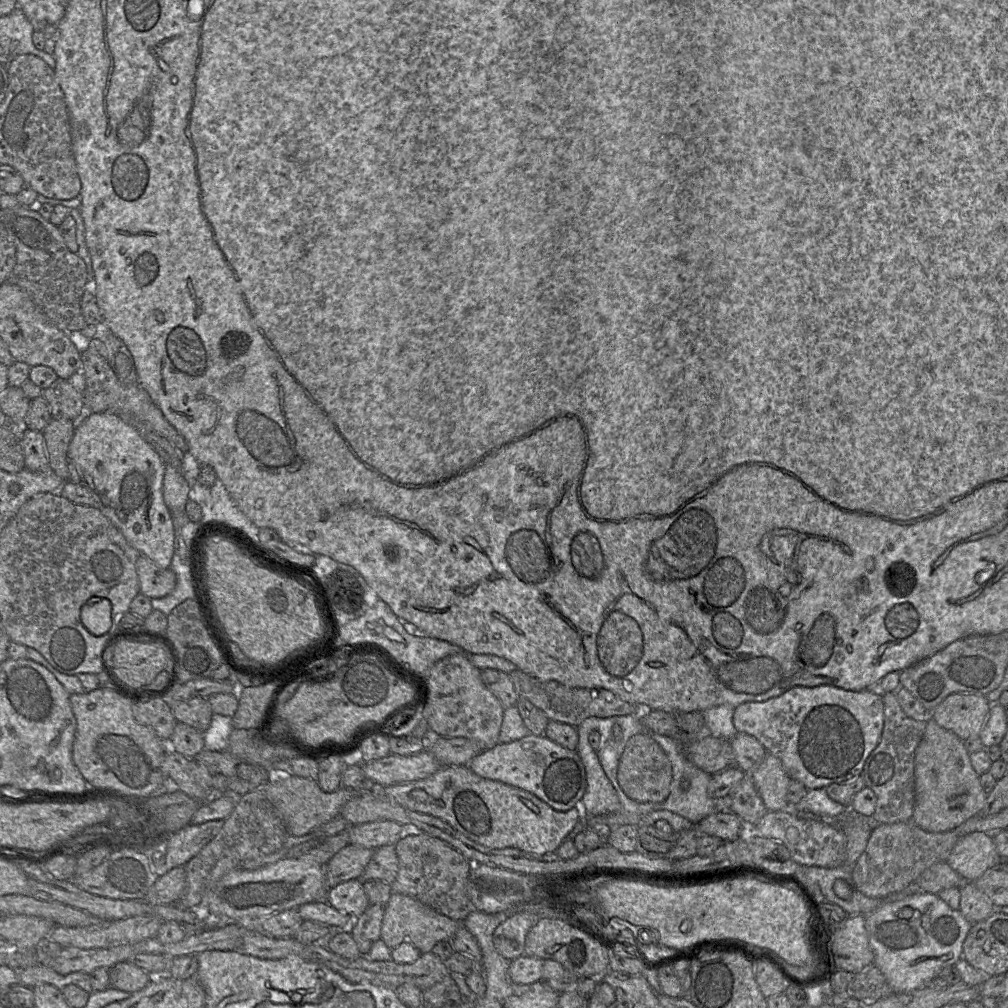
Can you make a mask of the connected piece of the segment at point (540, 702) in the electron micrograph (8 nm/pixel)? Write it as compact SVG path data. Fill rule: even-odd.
M519 669L509 674L519 698L529 700L549 718L556 722L578 727L589 717L609 718L640 713L641 708L605 689L570 688L556 681L540 681Z

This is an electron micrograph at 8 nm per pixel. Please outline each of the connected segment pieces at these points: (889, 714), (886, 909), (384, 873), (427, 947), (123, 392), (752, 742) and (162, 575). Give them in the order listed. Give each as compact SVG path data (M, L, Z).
M895 692L882 694L884 726L880 741L868 756L862 777L865 785L876 795L876 807L872 817L879 823L911 821L915 807L915 753L926 726L926 720L908 717L902 710Z
M927 892L887 903L865 915L865 929L874 954L873 965L885 976L892 993L907 993L930 985L943 968L954 966L962 958L963 943L971 927L959 910L950 908L937 894Z
M385 845L374 850L373 856L359 879L378 879L391 885L398 873L398 856L394 845Z
M391 893L388 902L384 906L380 939L390 949L397 947L402 942L409 942L423 954L432 952L432 948L437 942L451 940L461 926L461 922L438 913L413 897Z
M88 346L81 351L81 361L86 381L83 393L84 412L131 413L135 417L147 422L157 434L167 439L179 453L188 452L188 446L184 437L167 421L160 408L153 402L144 388L138 383L122 383L117 378L108 361Z
M737 732L730 738L730 743L735 757L735 766L744 773L751 774L767 754L760 742L744 733Z
M145 555L135 563L140 593L148 598L161 598L170 594L176 585L176 575L170 568L160 568Z

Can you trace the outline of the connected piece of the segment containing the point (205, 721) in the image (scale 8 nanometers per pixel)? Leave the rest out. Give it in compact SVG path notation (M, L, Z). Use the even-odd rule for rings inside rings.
M203 697L171 702L171 710L177 722L187 724L201 733L208 729L213 715L207 698Z

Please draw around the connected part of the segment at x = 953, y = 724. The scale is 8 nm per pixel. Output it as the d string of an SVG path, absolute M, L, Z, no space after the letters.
M958 692L948 695L930 713L930 717L939 726L966 740L979 736L991 705L984 695Z

